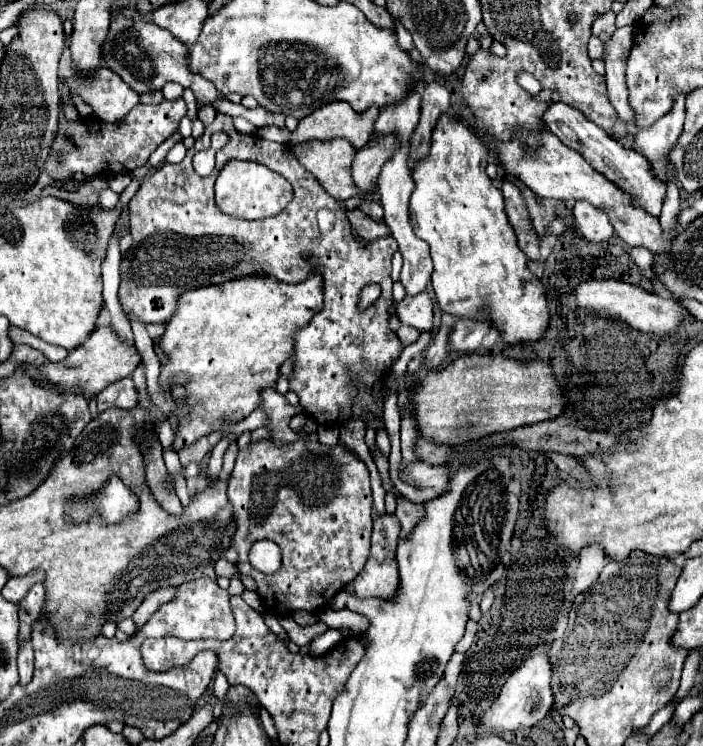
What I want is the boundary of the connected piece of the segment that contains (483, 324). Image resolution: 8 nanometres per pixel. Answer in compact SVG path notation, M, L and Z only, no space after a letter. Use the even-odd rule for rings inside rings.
M458 319L458 321L452 325L448 345L450 345L452 351L458 351L458 353L476 351L488 331L490 331L490 323L488 323L488 321Z

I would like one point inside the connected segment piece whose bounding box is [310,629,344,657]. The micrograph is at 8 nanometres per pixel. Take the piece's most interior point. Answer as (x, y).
(323, 644)

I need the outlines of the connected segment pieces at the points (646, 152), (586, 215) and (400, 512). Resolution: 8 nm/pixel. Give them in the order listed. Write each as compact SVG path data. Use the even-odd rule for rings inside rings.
M678 95L670 113L658 119L650 129L642 129L634 135L634 151L642 153L654 165L656 175L666 181L666 163L668 153L678 141L684 123L684 99L686 95Z
M578 201L572 209L572 215L574 215L572 227L576 235L590 243L602 243L610 239L614 233L614 227L610 225L610 221L606 221L606 213L602 213L600 209L594 209L586 201Z
M398 497L398 509L396 509L396 517L402 525L402 533L400 537L408 537L410 531L416 527L416 523L424 517L424 503L412 503L406 497Z

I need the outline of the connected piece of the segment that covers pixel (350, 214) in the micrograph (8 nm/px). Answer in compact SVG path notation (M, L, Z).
M346 209L346 217L348 217L348 221L352 223L356 235L360 235L360 237L366 239L366 241L372 241L372 239L388 237L388 235L390 235L386 223L376 223L376 221L372 221L372 219L366 217L360 209L354 209L354 211L348 211L348 209Z

